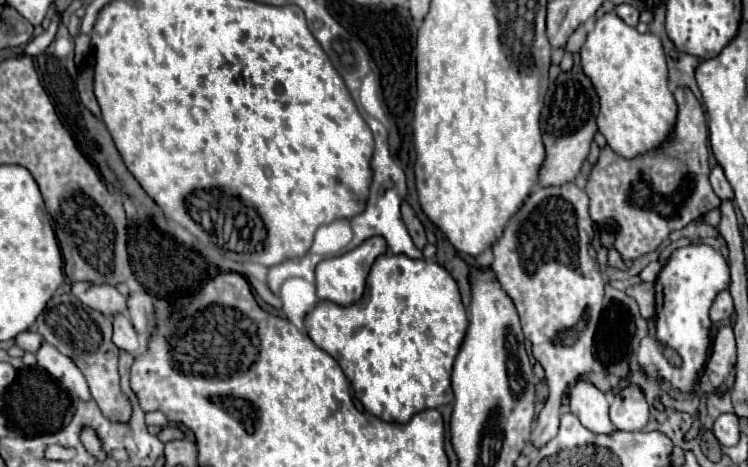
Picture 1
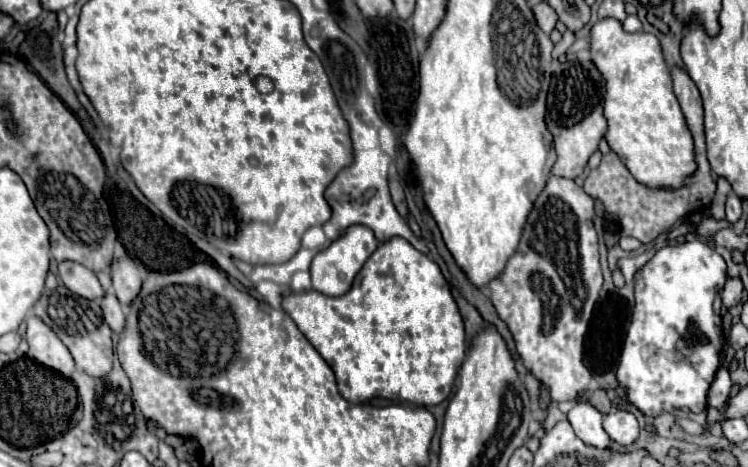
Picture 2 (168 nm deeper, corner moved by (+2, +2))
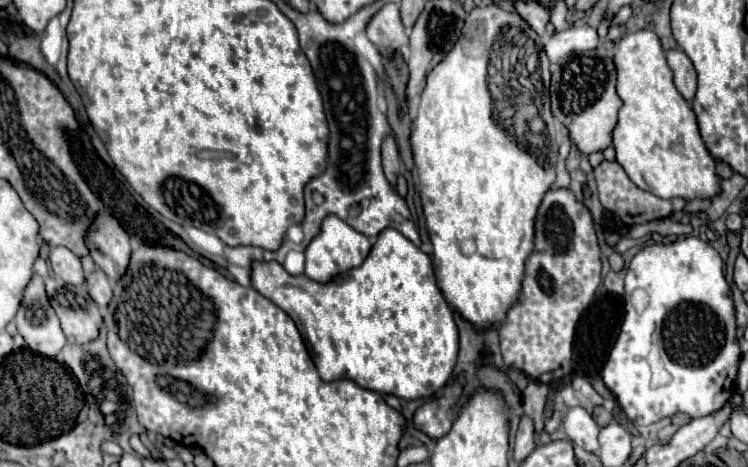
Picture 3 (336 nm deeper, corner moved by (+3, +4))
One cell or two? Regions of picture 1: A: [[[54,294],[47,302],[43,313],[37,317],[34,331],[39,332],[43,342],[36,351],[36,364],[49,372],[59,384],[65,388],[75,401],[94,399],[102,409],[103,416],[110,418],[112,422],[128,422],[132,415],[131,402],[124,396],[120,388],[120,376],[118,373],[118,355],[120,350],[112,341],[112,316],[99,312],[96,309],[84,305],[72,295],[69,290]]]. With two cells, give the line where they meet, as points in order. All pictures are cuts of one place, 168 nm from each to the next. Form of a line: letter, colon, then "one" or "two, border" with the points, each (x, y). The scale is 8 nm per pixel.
A: two, border (44, 341), (50, 342), (74, 362), (86, 381), (91, 397)

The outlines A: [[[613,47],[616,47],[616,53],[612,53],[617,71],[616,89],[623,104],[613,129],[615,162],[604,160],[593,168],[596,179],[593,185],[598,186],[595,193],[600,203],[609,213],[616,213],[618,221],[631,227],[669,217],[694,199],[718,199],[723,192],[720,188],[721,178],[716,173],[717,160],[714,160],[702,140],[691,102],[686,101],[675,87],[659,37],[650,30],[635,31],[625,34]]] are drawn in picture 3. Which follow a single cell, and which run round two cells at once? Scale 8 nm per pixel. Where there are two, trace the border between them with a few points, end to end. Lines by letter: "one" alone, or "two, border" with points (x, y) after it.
A: two, border (615, 162), (641, 188), (649, 190), (661, 198), (679, 197), (686, 202)

